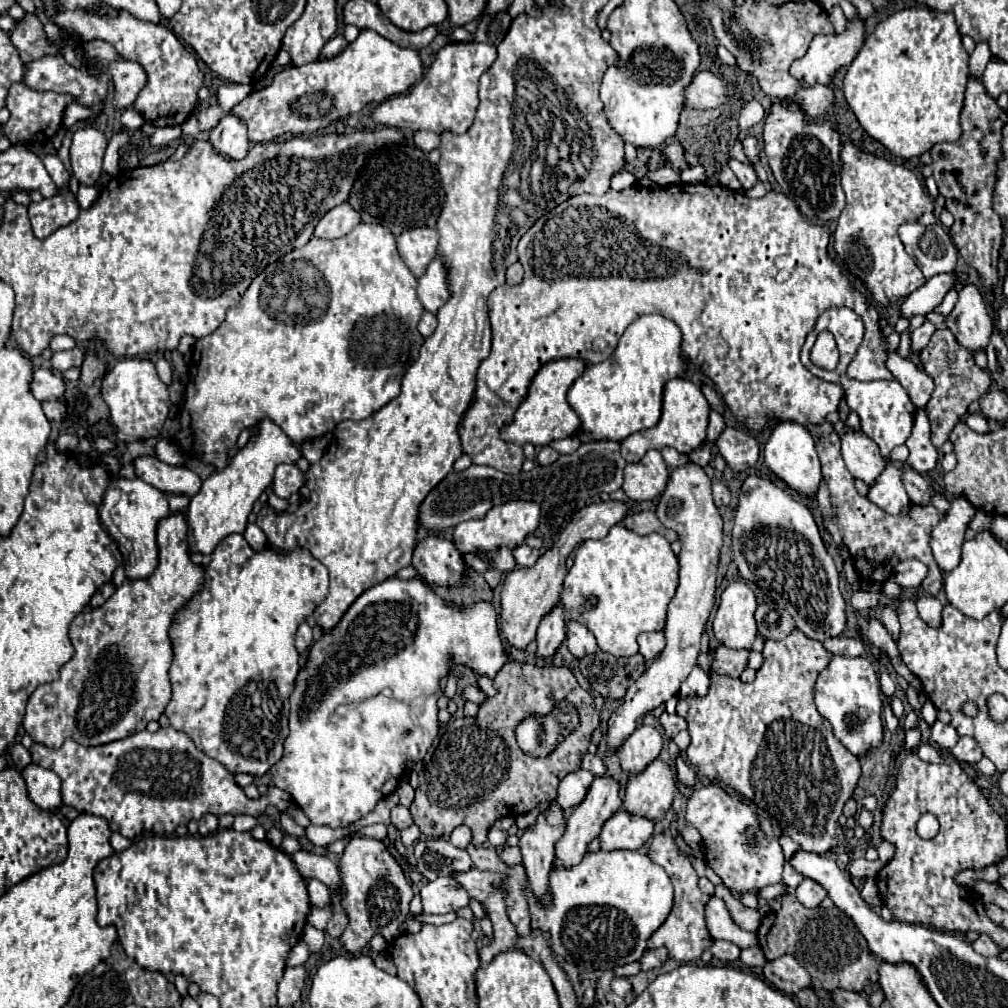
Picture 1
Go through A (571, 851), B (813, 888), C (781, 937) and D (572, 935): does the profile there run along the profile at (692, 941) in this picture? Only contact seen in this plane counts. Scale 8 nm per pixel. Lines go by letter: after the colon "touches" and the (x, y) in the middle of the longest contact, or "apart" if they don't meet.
A: apart
B: apart
C: apart
D: touches (672, 893)

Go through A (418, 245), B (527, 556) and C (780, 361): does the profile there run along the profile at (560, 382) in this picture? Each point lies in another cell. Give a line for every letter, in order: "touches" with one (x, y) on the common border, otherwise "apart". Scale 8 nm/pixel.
A: apart
B: apart
C: touches (527, 391)

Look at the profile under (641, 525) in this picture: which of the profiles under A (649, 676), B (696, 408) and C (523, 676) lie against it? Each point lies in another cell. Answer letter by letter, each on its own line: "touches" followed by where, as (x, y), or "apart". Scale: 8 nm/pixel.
A: touches (666, 526)
B: apart
C: apart

